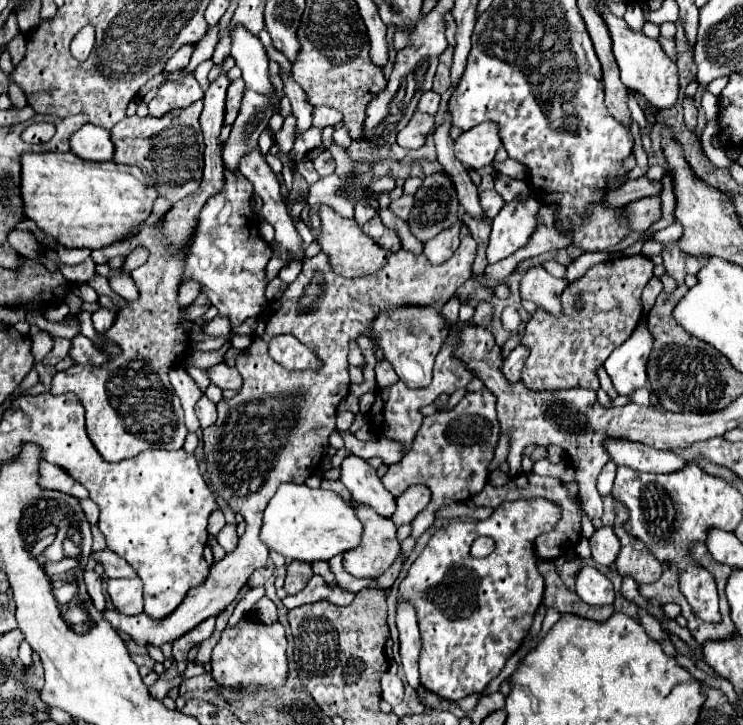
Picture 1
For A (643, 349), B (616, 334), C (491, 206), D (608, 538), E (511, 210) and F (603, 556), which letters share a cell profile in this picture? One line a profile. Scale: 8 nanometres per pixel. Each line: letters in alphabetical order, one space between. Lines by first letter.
A
B
C
D F
E

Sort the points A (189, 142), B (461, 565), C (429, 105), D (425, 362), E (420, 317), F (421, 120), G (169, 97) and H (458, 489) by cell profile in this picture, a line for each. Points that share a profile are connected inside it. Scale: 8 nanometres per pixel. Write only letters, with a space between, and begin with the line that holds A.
A
B
C
D E
F
G
H

